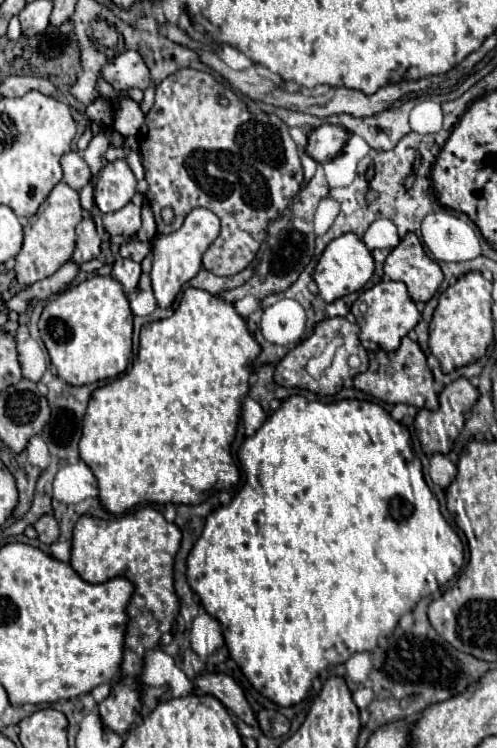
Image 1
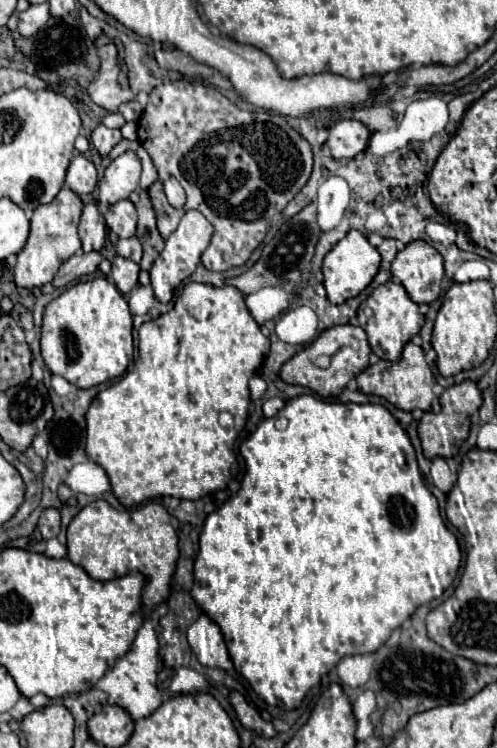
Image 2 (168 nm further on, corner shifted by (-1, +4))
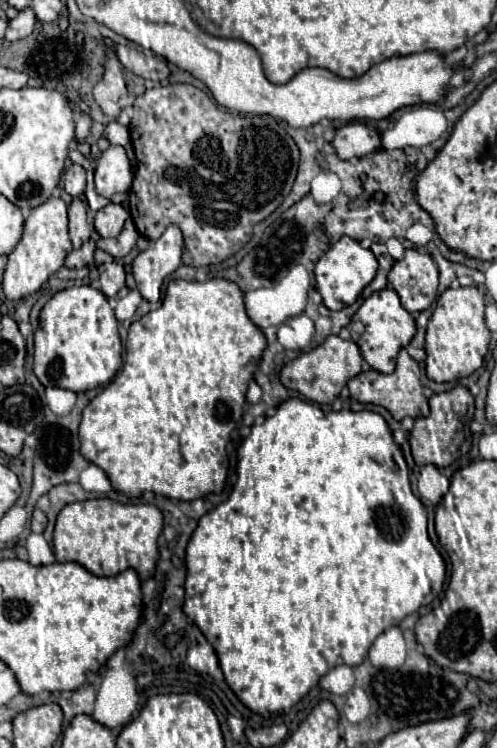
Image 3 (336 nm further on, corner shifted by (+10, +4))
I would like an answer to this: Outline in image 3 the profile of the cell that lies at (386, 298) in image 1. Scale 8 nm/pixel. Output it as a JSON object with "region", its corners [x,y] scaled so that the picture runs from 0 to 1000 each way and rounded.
{"region":[[[775,385],[775,388],[763,388],[763,390],[746,393],[726,406],[726,412],[714,417],[714,428],[722,428],[722,430],[734,433],[734,444],[726,447],[726,452],[722,452],[718,460],[722,460],[726,473],[738,481],[738,487],[751,495],[759,495],[759,497],[775,497],[775,500],[791,497],[803,468],[815,465],[827,457],[827,452],[835,449],[835,428],[807,409],[803,393],[791,385]]]}

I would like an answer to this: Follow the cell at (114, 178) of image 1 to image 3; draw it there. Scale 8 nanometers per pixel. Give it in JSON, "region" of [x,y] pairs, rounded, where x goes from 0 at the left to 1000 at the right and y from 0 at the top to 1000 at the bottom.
{"region":[[[219,195],[191,225],[191,254],[195,259],[223,265],[235,257],[256,257],[264,251],[264,222],[247,195]]]}

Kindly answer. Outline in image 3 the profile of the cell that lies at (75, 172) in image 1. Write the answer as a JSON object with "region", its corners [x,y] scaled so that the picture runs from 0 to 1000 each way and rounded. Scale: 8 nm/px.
{"region":[[[143,219],[127,235],[127,251],[143,262],[163,262],[171,257],[171,225],[159,219]]]}

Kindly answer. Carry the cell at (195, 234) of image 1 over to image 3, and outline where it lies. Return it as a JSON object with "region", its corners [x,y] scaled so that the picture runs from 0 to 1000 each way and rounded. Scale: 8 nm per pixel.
{"region":[[[340,302],[304,332],[268,345],[268,369],[292,401],[316,406],[324,398],[328,374],[364,356],[368,313],[356,302]]]}

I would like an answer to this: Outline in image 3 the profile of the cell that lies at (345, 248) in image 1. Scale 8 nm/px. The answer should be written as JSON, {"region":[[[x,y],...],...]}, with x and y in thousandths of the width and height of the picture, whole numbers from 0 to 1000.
{"region":[[[690,316],[634,353],[638,388],[650,396],[650,406],[662,414],[686,414],[694,409],[706,409],[722,398],[722,393],[730,390],[730,385],[755,372],[759,358],[763,358],[763,353],[759,353],[759,345],[751,342],[746,334],[730,332],[718,321]]]}

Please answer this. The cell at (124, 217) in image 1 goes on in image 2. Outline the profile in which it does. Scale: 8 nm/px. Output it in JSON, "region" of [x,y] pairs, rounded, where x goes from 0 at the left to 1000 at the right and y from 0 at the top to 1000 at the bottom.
{"region":[[[241,267],[209,283],[209,294],[213,294],[217,305],[225,310],[233,310],[241,318],[262,318],[274,310],[278,283],[262,267]]]}

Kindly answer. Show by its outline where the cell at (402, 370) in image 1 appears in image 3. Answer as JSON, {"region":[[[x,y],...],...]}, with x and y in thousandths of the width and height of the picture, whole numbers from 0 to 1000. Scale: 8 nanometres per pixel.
{"region":[[[811,465],[803,471],[803,479],[799,479],[799,492],[795,497],[787,500],[767,500],[759,495],[742,495],[742,497],[726,497],[718,500],[714,505],[706,505],[698,511],[698,519],[706,524],[706,532],[714,532],[718,537],[730,537],[730,540],[759,540],[759,543],[771,543],[787,551],[787,556],[795,561],[811,561],[815,556],[827,556],[827,559],[847,559],[847,556],[863,556],[865,547],[859,540],[859,532],[851,529],[851,516],[847,516],[847,492],[843,487],[819,473],[819,468]]]}

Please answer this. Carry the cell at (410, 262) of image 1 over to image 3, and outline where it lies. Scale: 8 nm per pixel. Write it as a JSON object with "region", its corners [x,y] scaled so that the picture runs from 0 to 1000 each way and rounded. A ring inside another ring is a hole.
{"region":[[[823,332],[815,345],[795,350],[783,364],[783,380],[799,388],[807,406],[819,417],[851,417],[879,398],[883,361],[863,337]],[[823,374],[835,374],[827,382]]]}

